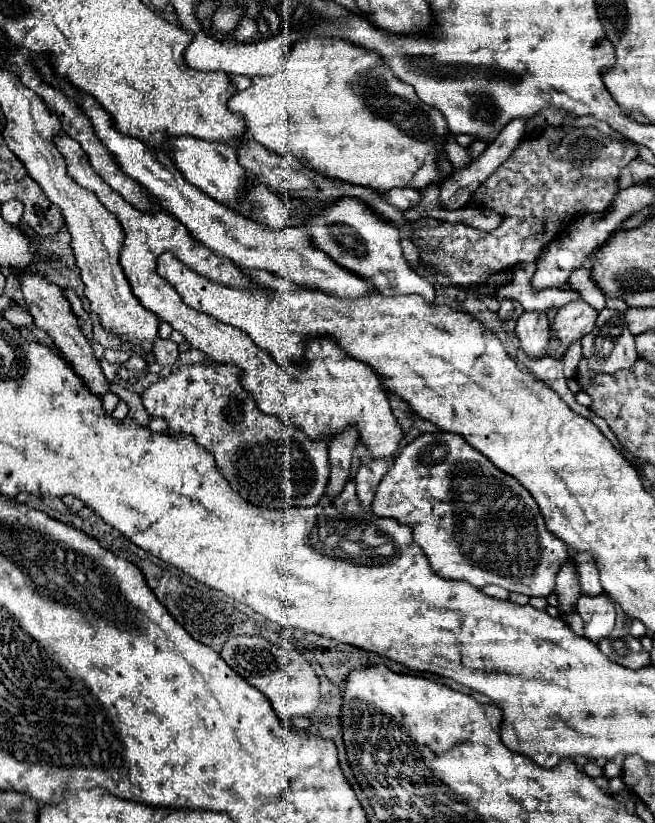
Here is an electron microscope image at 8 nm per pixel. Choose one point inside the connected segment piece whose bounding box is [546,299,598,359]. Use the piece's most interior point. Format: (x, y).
(577, 318)

